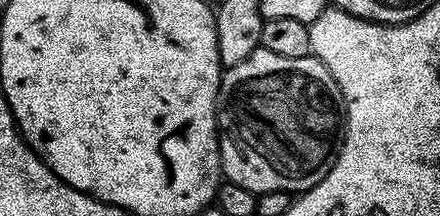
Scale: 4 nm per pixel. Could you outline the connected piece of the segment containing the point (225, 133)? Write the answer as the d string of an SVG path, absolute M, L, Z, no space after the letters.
M258 46L244 61L227 68L220 81L220 98L218 100L218 134L220 136L220 170L223 178L234 185L242 185L242 189L250 189L257 193L265 191L287 191L303 193L309 191L330 169L336 160L338 144L342 139L342 116L344 113L344 98L334 81L334 77L322 65L322 61L307 55L306 57L278 57L278 53L270 53L270 49Z

